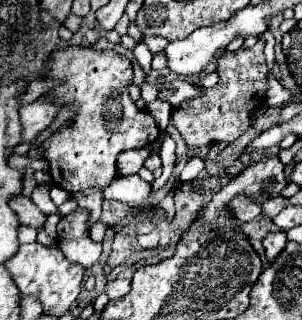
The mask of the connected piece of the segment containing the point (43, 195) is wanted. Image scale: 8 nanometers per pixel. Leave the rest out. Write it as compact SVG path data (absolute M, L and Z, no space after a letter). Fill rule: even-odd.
M37 183L35 189L33 189L33 193L31 193L33 203L35 203L35 205L39 207L39 211L43 211L45 215L57 213L57 207L53 205L53 201L51 201L51 197L49 197L51 187L53 187L53 183Z

